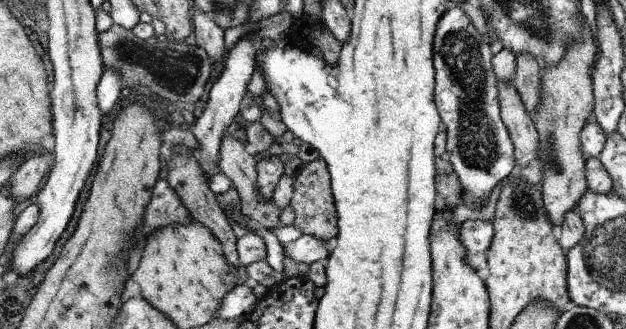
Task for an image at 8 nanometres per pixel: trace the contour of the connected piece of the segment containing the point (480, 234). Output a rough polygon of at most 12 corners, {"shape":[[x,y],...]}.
{"shape":[[465,220],[458,229],[471,269],[486,266],[493,228]]}

